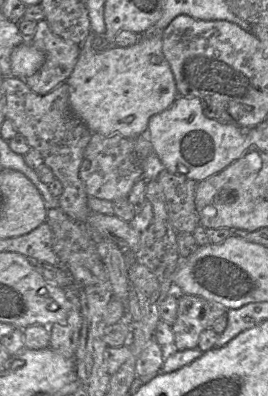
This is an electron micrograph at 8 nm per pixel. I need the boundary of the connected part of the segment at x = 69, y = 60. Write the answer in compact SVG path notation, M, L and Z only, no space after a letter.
M45 20L37 22L34 34L27 40L44 53L45 61L25 83L33 92L47 94L66 82L77 62L80 45L55 35Z

